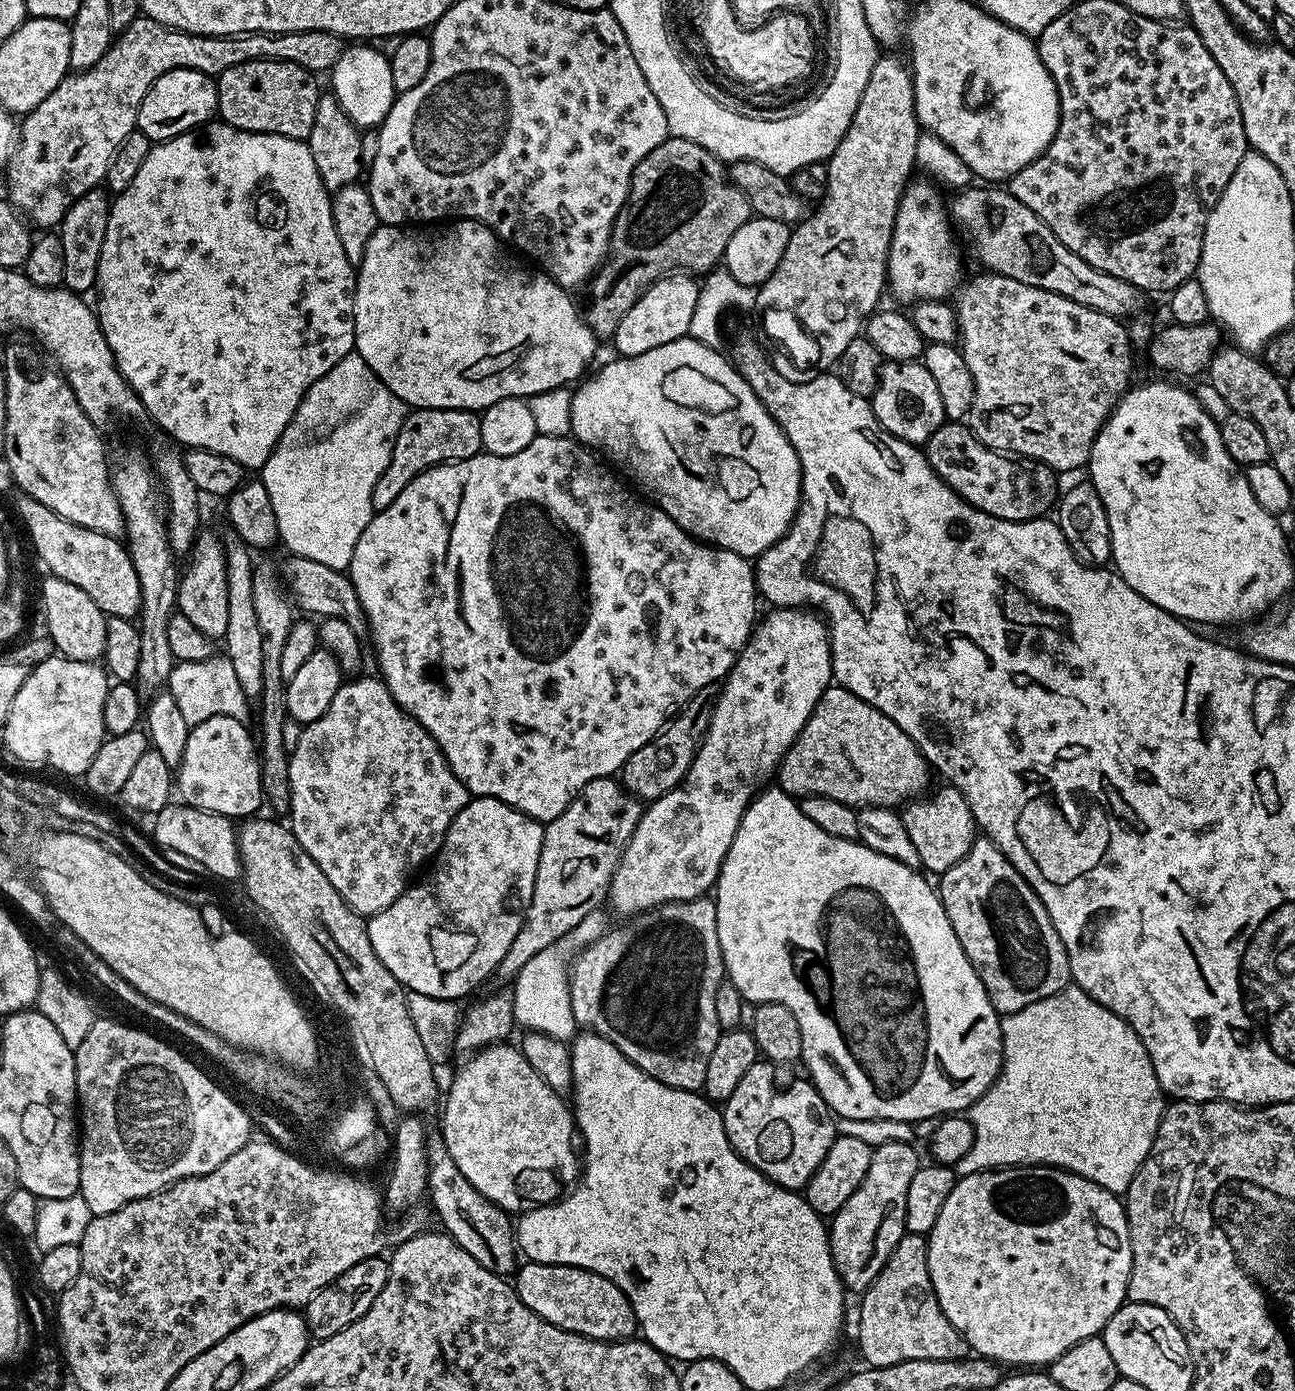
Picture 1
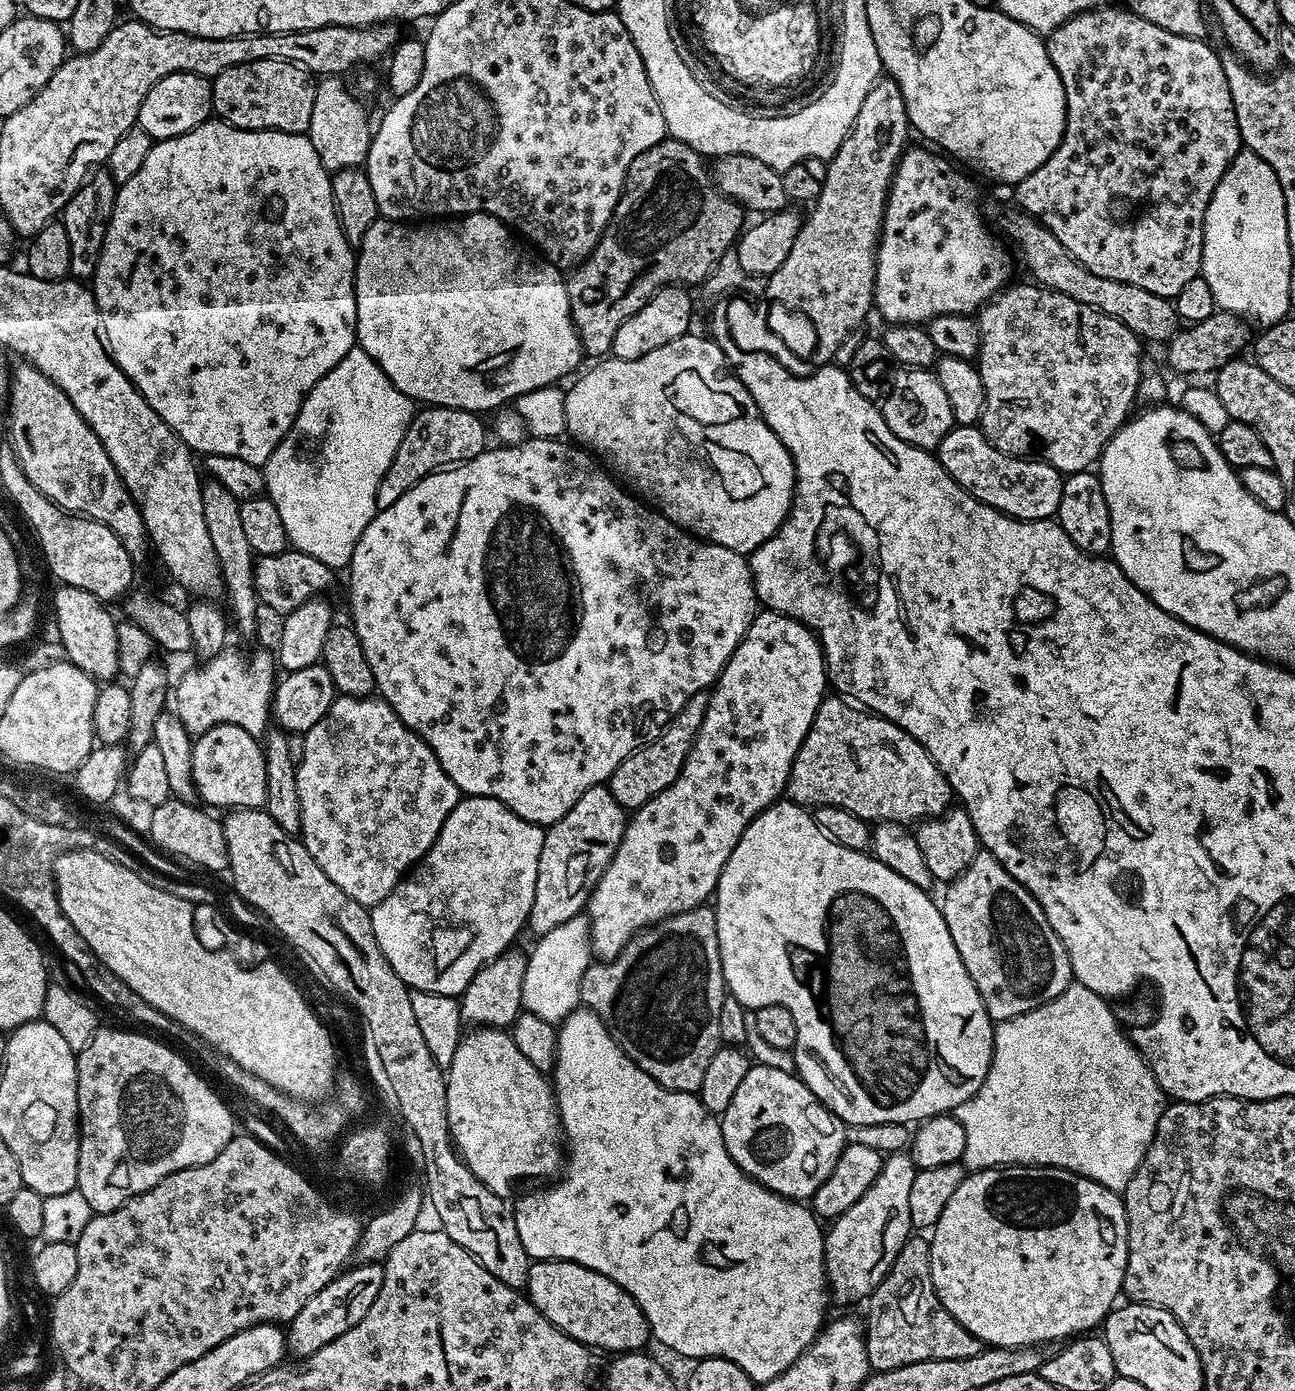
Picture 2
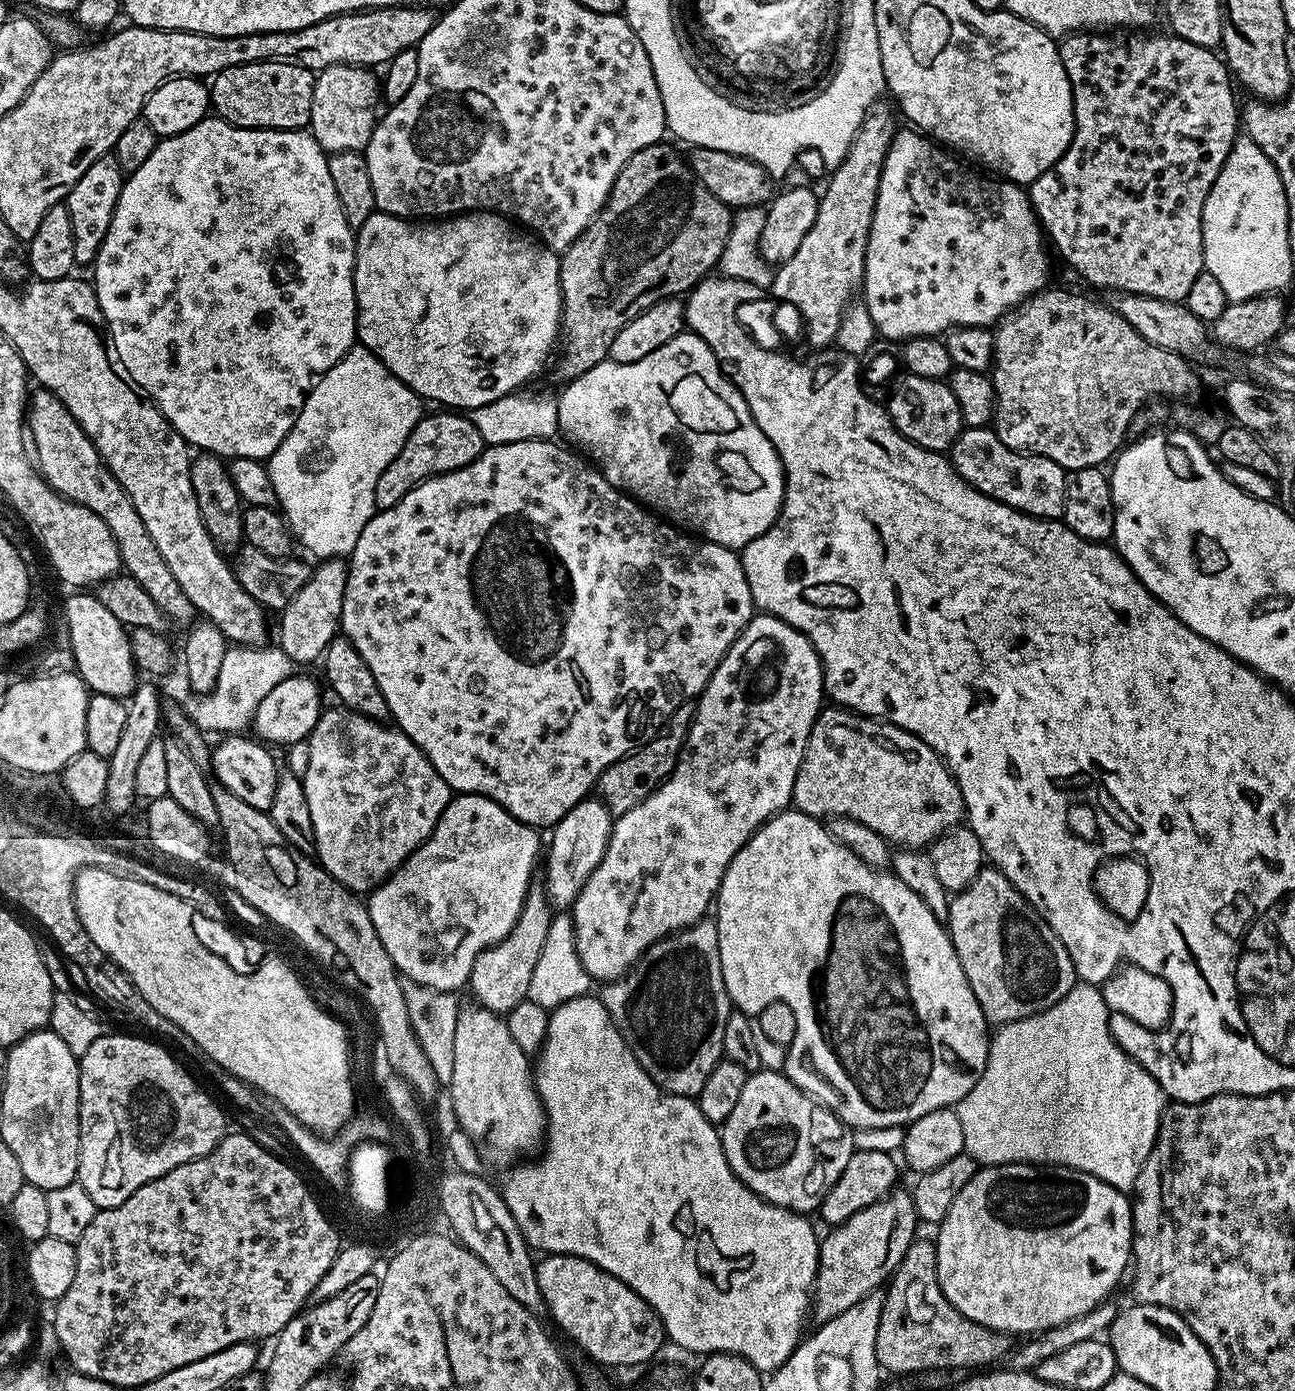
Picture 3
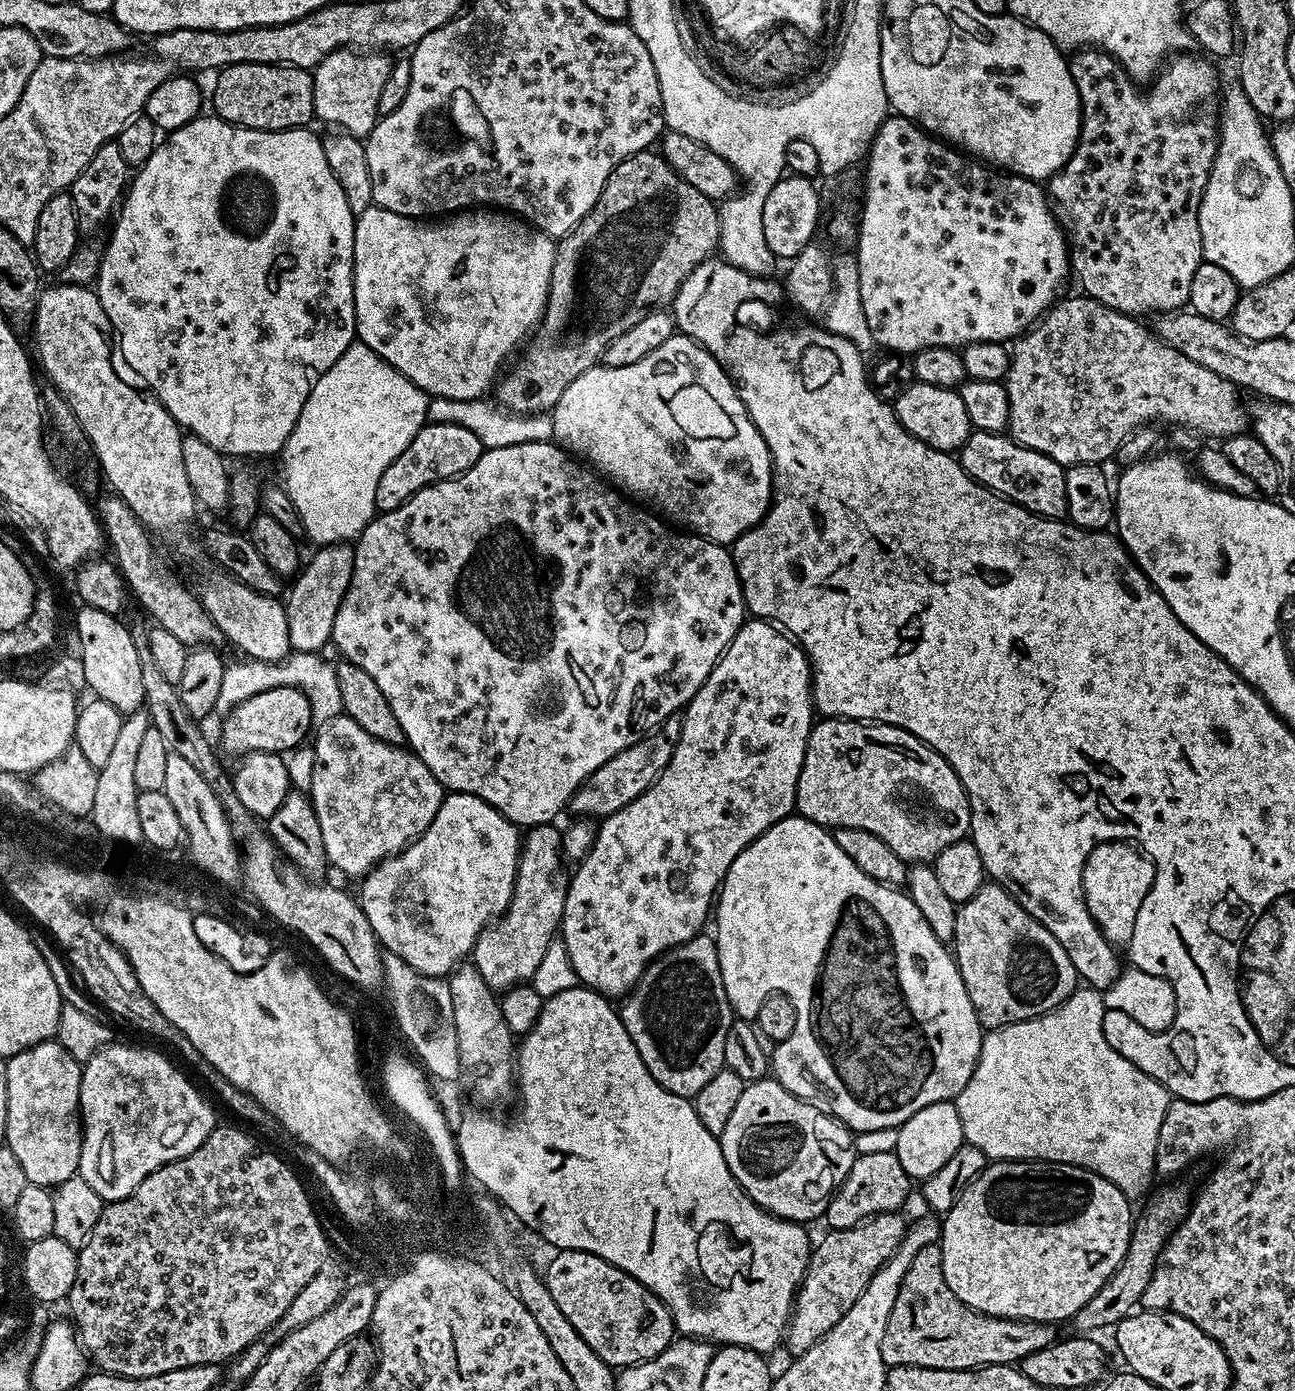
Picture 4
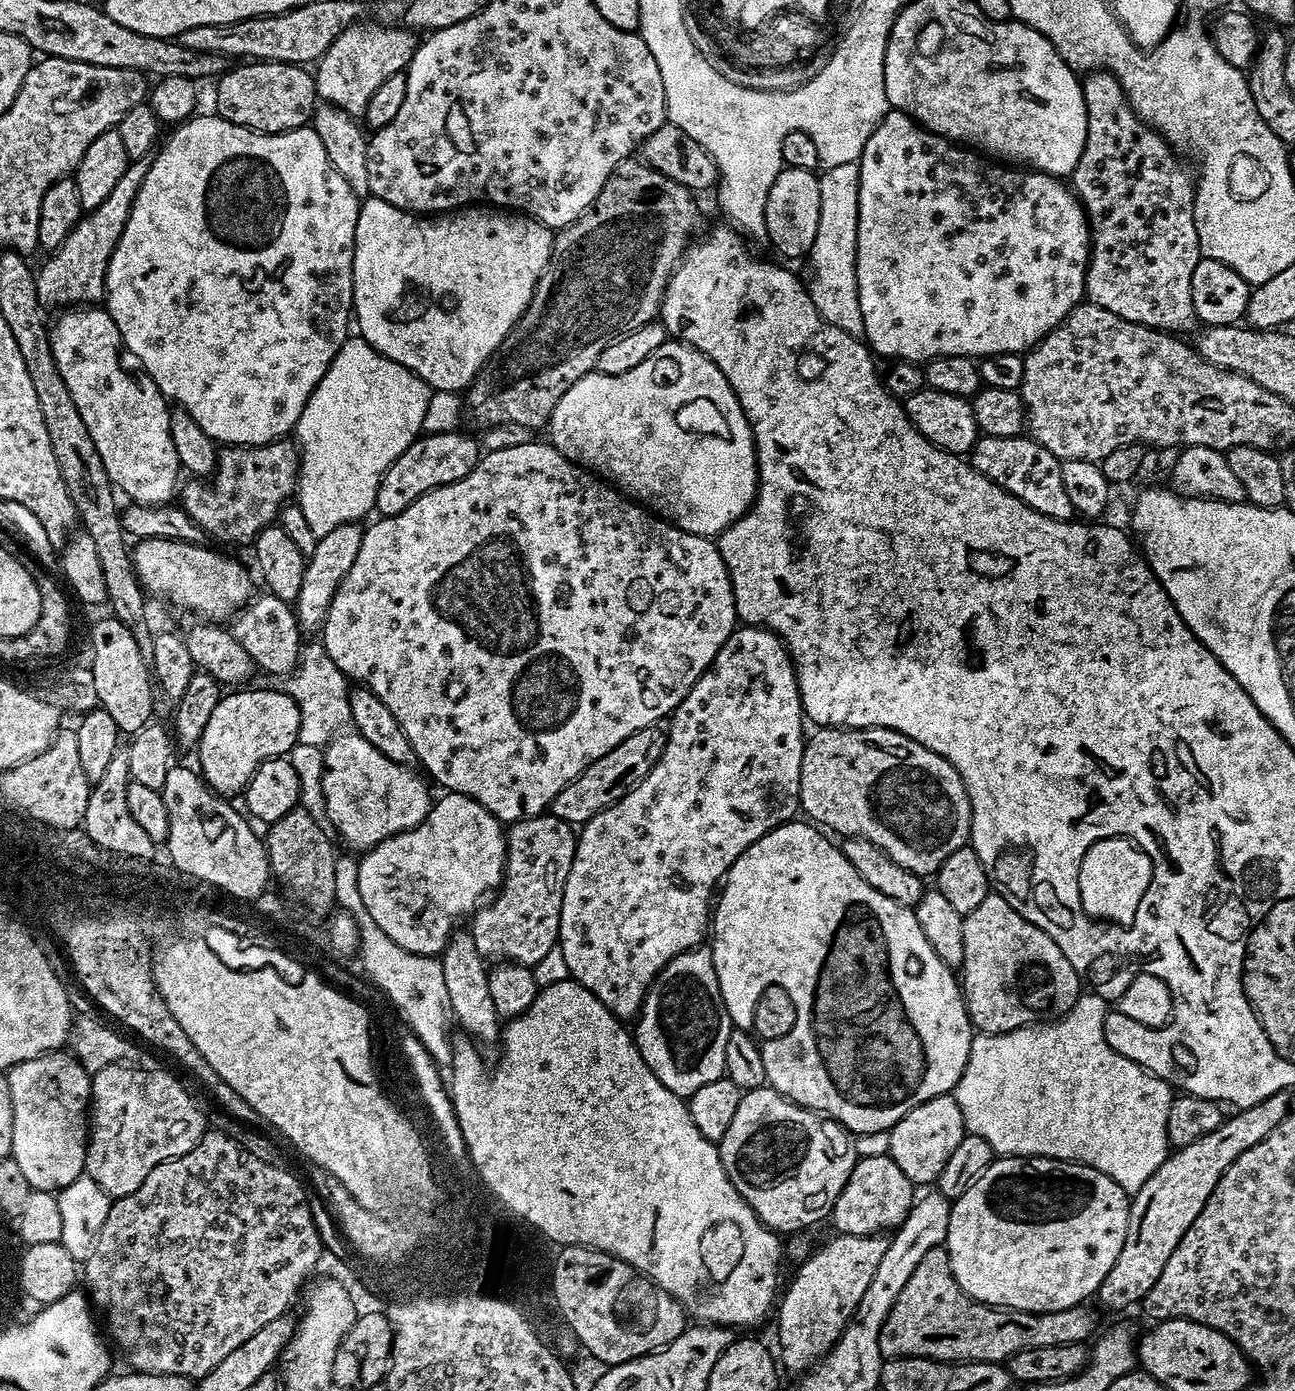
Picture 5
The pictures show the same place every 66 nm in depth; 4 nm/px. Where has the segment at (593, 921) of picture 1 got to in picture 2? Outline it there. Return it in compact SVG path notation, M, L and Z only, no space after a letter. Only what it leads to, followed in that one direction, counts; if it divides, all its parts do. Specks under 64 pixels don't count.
M581 914L562 922L545 936L535 941L532 952L527 953L528 965L522 978L523 1011L538 1014L546 1022L559 1025L568 1015L581 1007L580 983L584 971L593 963L592 929L588 926L587 915Z

